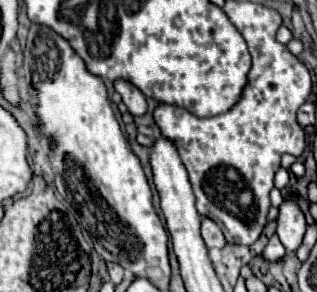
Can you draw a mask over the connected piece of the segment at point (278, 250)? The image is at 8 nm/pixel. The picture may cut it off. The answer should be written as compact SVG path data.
M276 234L272 236L262 252L262 256L265 260L267 260L267 262L276 262L277 260L283 258L285 254L286 250Z

